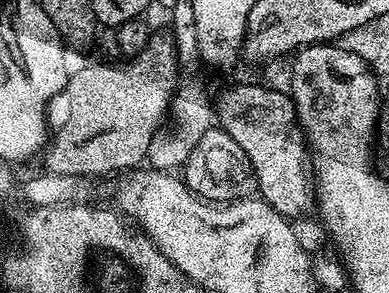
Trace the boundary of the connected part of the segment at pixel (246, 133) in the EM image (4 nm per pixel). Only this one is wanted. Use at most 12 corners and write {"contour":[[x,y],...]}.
{"contour":[[257,84],[221,100],[260,199],[314,211],[315,168],[292,95]]}

